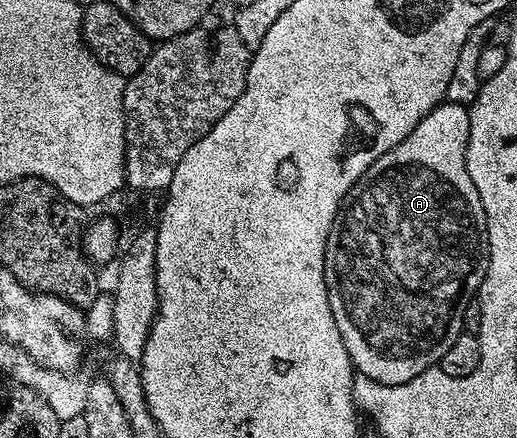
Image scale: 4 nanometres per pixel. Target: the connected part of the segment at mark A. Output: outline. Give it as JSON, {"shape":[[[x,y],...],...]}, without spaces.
{"shape":[[[442,103],[398,143],[382,159],[378,159],[354,183],[354,187],[344,197],[332,230],[326,243],[324,252],[324,278],[330,299],[330,311],[334,311],[334,323],[342,335],[342,343],[346,343],[346,351],[352,360],[353,370],[359,376],[369,377],[383,385],[401,385],[418,375],[422,371],[433,368],[446,355],[450,343],[458,339],[458,335],[465,328],[464,312],[468,309],[468,301],[464,293],[479,294],[480,285],[484,282],[486,267],[488,266],[488,232],[486,231],[486,211],[482,211],[482,199],[478,199],[478,187],[470,180],[470,171],[466,171],[466,147],[470,135],[470,115],[468,109],[462,105]]]}

